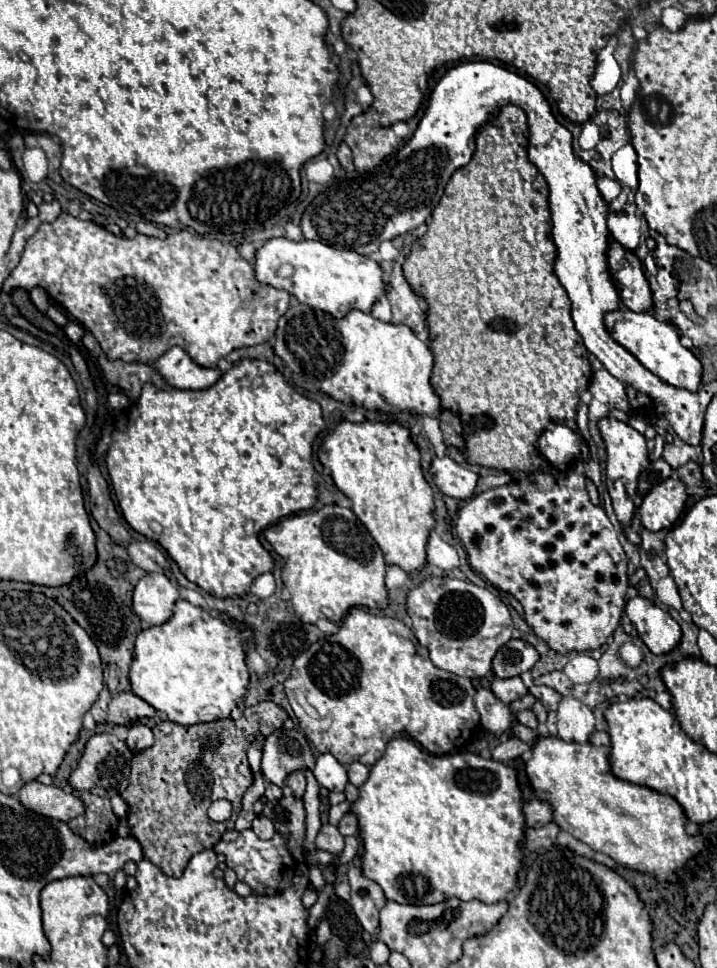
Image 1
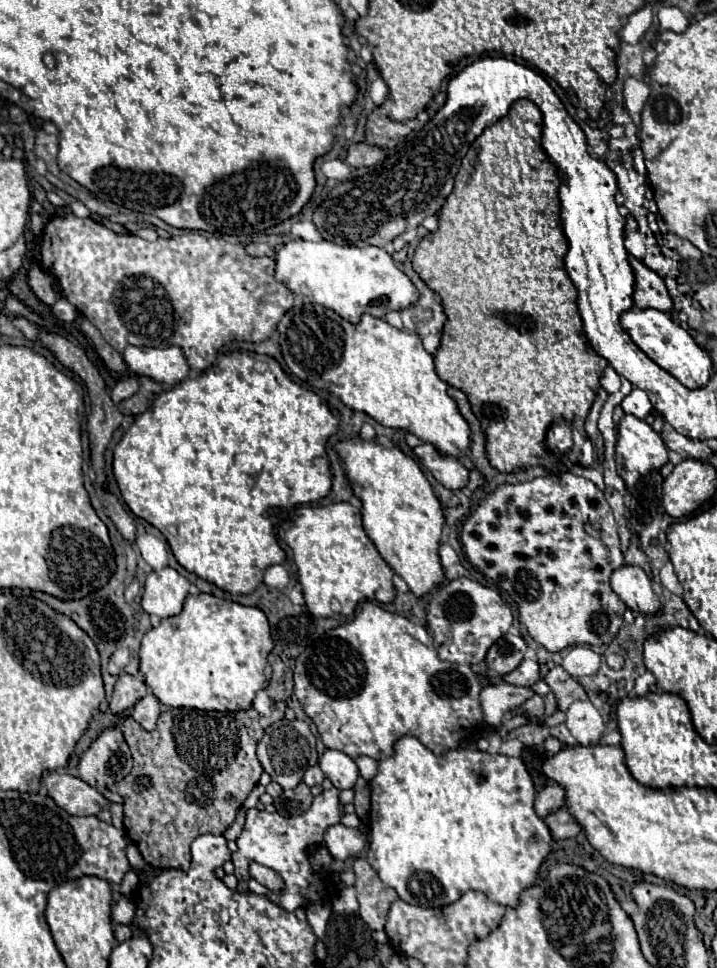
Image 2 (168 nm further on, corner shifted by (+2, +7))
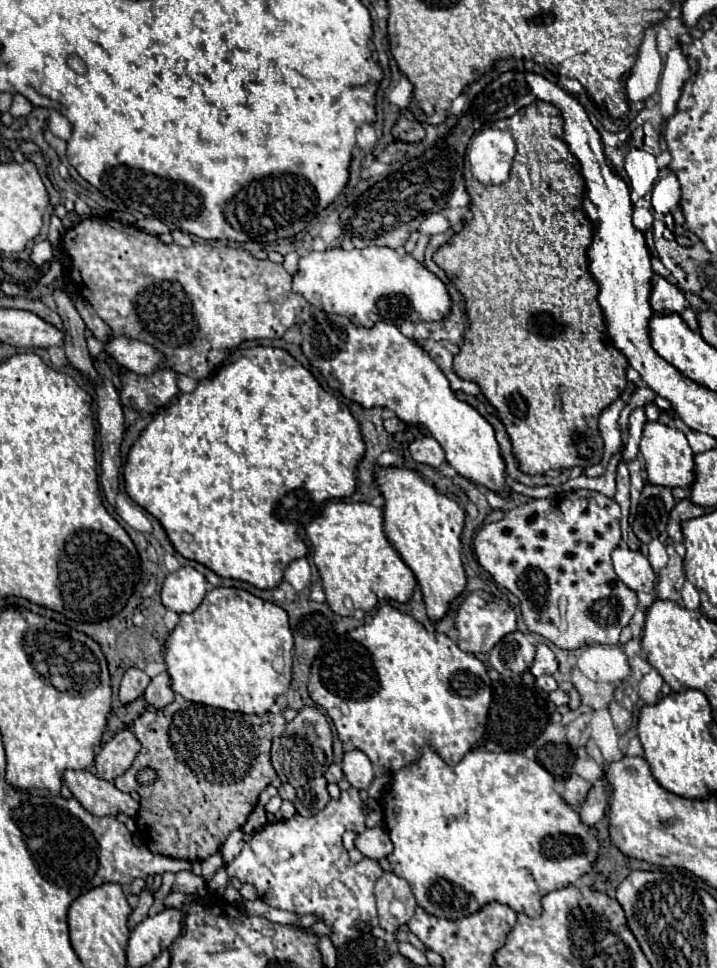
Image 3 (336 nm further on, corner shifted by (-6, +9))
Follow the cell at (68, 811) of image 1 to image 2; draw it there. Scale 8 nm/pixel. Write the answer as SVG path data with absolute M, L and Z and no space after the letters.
M52 772L42 780L42 784L48 790L48 796L66 812L72 816L94 816L102 808L108 808L114 814L114 826L122 826L122 804L112 804L104 794L100 794L96 788L86 784L84 780L64 774L64 772Z

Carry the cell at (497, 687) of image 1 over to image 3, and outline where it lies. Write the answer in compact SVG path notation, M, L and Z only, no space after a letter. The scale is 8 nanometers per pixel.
M538 644L536 658L534 658L534 664L530 666L530 672L536 678L544 676L544 674L556 674L558 672L558 662L546 644Z

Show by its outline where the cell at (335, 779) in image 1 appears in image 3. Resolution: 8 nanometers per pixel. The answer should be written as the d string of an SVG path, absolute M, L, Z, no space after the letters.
M350 750L344 754L342 772L344 772L344 778L356 790L366 790L374 778L374 766L368 760L368 756L360 750Z

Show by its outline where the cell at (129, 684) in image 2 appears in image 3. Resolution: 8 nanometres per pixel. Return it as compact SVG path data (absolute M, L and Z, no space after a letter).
M130 668L126 670L126 674L122 676L122 682L120 682L120 702L122 704L130 704L134 702L136 698L140 698L146 690L146 686L150 684L150 678L138 670L138 668Z

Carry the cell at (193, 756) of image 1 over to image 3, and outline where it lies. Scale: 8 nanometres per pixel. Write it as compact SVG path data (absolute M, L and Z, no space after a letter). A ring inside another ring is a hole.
M176 696L172 704L158 712L146 710L134 722L134 734L140 740L142 748L124 776L116 778L114 784L120 790L136 790L140 794L140 810L136 816L136 826L142 836L142 842L150 852L188 860L202 862L218 852L220 840L232 830L238 830L252 808L258 804L260 792L276 778L276 770L270 764L270 744L272 738L282 734L284 726L274 714L240 714L228 712L196 702L188 702L182 696ZM142 766L152 766L158 772L158 780L152 786L140 786L136 782L136 772Z

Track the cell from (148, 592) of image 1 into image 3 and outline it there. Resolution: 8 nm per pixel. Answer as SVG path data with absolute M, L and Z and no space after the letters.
M184 566L166 576L160 598L168 610L182 614L182 612L194 612L206 592L208 592L206 578L192 566Z

